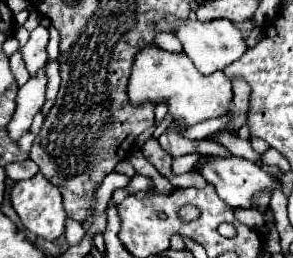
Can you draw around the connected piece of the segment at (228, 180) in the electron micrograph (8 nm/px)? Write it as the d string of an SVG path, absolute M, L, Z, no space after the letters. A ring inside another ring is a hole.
M201 156L193 168L217 188L221 200L233 208L251 208L251 196L263 188L275 188L273 178L255 162L239 156Z

